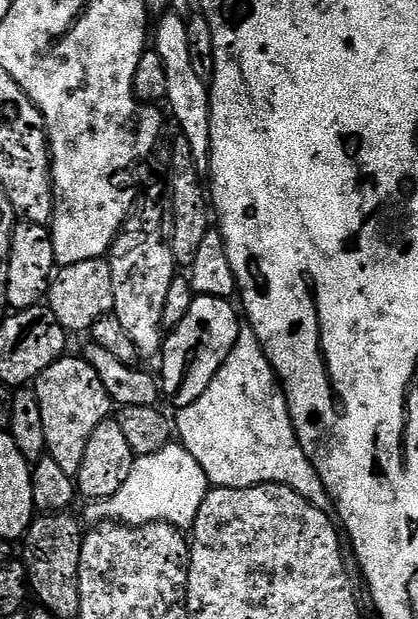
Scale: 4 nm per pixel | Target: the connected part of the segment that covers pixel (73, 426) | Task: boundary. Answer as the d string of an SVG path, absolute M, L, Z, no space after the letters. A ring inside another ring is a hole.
M65 357L58 360L36 378L34 390L38 409L42 413L47 458L52 459L54 465L58 465L58 469L69 477L79 476L82 457L94 429L98 429L98 425L113 414L112 396L106 393L102 381L96 376L96 368L87 358Z

